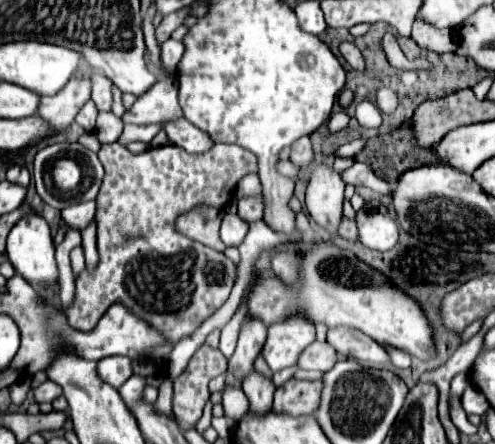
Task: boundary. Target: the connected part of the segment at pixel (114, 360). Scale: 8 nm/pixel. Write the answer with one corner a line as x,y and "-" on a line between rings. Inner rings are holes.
108,356
104,360
98,360
96,372
102,378
102,382
110,384
112,388
120,388
134,374
132,360
124,356

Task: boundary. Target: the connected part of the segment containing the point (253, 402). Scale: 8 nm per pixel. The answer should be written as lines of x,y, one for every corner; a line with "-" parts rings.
252,370
252,374
246,376
242,388
250,400
248,412
266,414
272,408
272,396
274,396
274,388
276,388
272,378
266,378
264,374

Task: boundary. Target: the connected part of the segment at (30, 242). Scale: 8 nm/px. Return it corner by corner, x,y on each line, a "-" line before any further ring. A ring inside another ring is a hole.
34,212
24,214
24,218
20,218
14,224
14,228
8,234
6,254
12,262
12,266
16,268
16,272
20,276
24,276
28,282
52,284
54,280
58,280
58,268
56,268
56,260
54,260
54,244
52,244
50,228
48,228
48,222
40,214
34,214

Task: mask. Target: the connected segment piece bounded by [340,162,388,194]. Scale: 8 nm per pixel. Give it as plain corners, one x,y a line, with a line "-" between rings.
354,162
348,170
344,170
342,174
342,180
344,184
352,184
352,186
368,186
372,188
374,192
382,192
386,194
388,192
388,184
384,180
380,180
368,164
362,164
362,162

